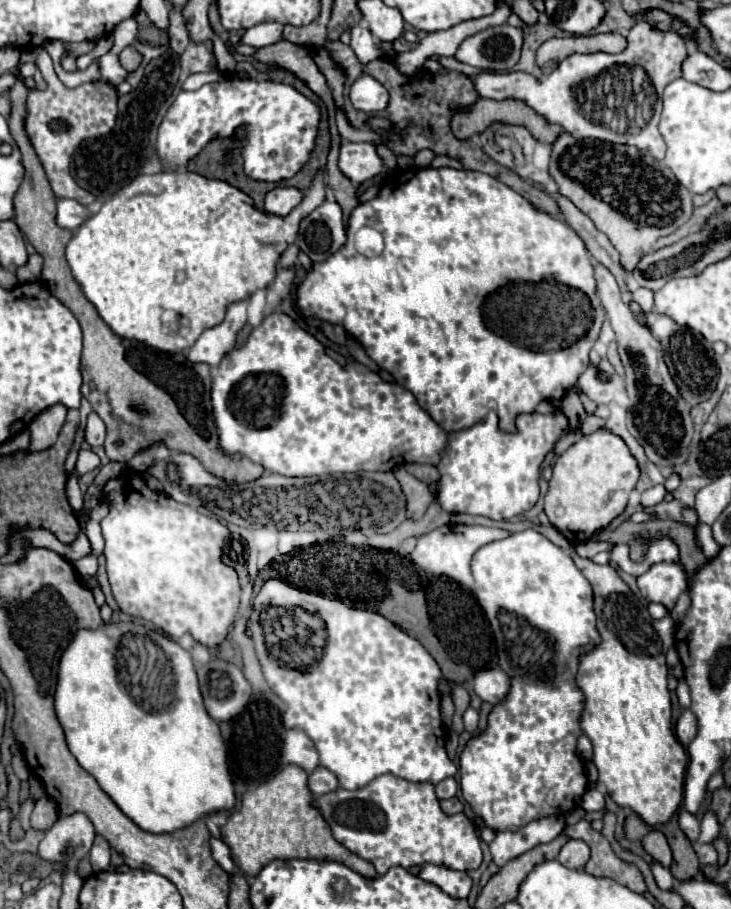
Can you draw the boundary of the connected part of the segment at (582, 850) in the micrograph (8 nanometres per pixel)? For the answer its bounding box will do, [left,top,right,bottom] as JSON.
[558,840,588,868]

